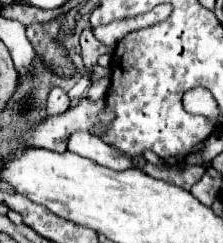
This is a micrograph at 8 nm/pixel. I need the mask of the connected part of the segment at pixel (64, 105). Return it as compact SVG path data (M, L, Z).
M55 88L51 94L49 94L49 104L47 104L47 114L53 116L53 114L61 114L69 108L69 98L67 94L61 90L61 88Z

